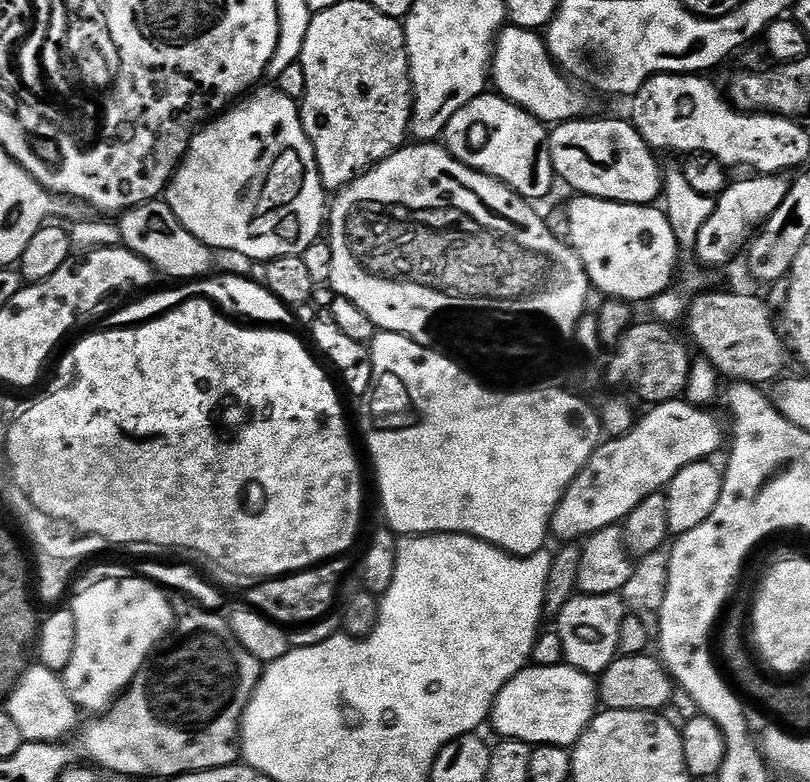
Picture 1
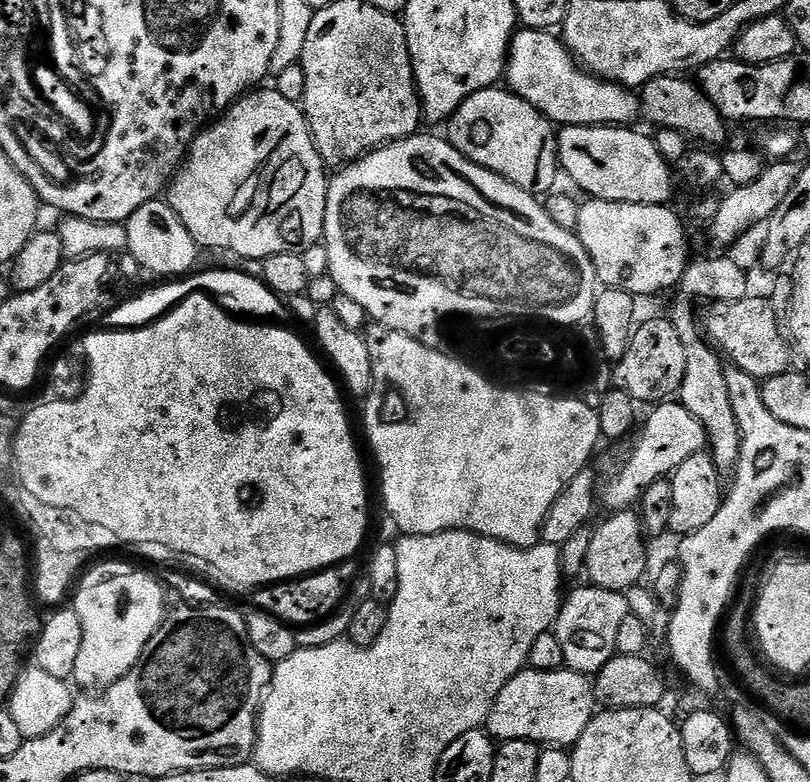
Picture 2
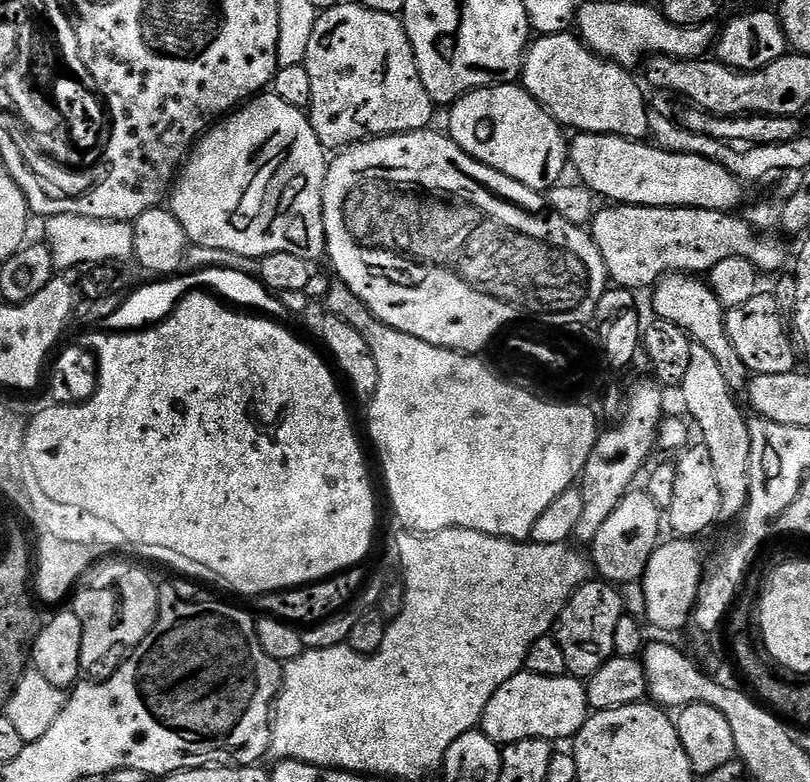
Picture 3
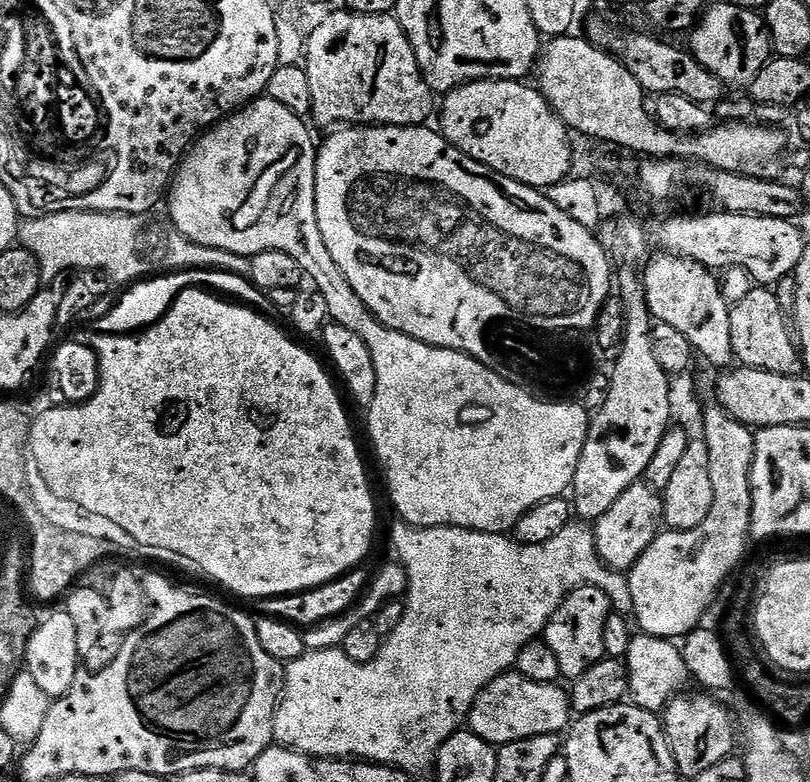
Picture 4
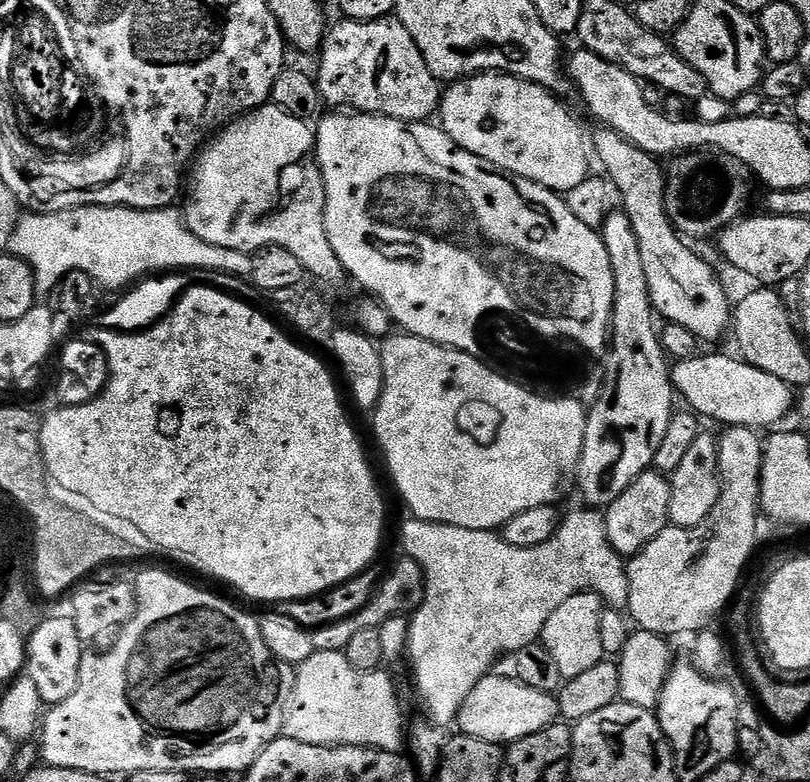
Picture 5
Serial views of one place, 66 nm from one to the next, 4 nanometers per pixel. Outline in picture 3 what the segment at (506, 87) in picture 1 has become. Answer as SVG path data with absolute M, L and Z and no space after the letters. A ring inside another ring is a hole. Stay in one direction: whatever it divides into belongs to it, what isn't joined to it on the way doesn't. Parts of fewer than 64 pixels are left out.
M571 31L553 36L537 35L528 45L524 54L522 69L522 87L533 96L543 108L549 112L565 129L573 133L589 132L590 134L606 134L621 136L627 140L644 140L649 135L647 128L647 112L649 101L644 101L644 92L633 73L612 60L597 56L586 47L579 35Z

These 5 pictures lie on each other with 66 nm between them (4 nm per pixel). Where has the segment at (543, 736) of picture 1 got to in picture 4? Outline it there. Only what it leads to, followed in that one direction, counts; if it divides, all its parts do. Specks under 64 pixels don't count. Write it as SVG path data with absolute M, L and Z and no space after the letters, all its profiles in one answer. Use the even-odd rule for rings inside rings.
M515 670L499 676L484 687L482 694L474 702L472 713L466 721L467 727L475 736L493 746L542 734L555 736L563 733L573 723L574 705L569 693L565 689L563 692L560 687L559 683L530 682L530 678L521 676Z

